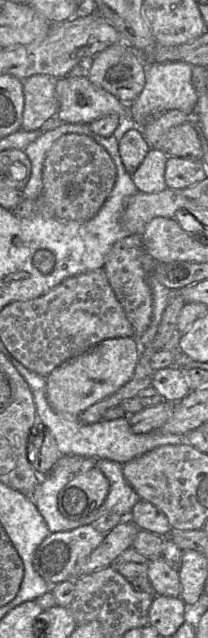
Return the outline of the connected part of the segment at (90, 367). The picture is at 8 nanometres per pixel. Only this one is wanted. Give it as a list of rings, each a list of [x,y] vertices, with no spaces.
[[[135,337],[110,338],[63,362],[46,376],[46,398],[62,414],[80,415],[93,404],[112,395],[133,376],[142,352]]]

